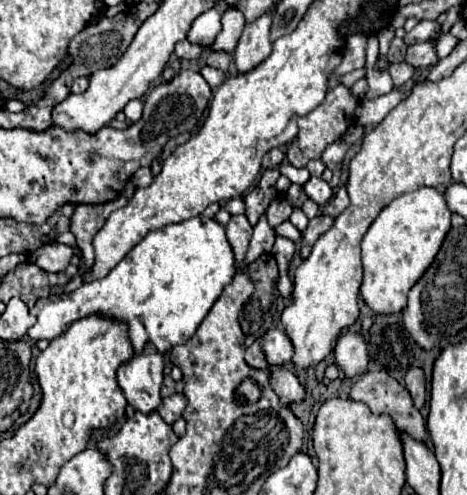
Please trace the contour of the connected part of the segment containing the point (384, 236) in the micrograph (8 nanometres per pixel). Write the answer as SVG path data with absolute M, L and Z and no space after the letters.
M425 186L415 192L403 194L395 198L387 208L383 208L361 244L363 302L377 314L401 312L407 306L407 292L431 266L449 228L451 210L447 208L445 196L435 188Z

